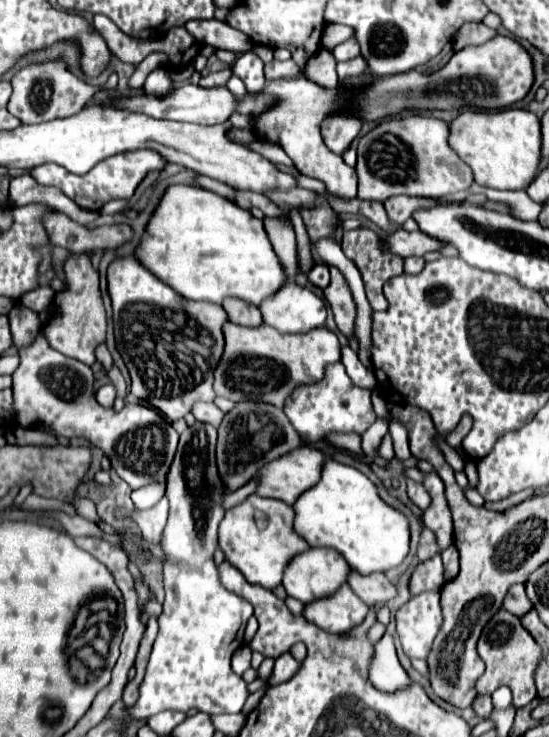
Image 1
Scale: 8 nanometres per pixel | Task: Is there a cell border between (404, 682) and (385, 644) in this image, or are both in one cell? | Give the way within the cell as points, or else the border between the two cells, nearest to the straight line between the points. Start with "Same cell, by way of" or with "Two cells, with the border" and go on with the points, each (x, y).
Same cell, by way of (386, 664)

